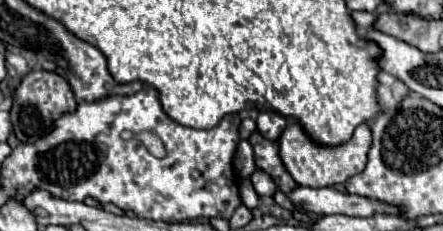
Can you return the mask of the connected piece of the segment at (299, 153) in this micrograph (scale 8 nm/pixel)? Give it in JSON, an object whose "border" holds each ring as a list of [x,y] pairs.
{"border":[[[290,124],[282,136],[280,136],[280,160],[286,166],[286,170],[290,172],[290,176],[296,180],[298,186],[308,186],[308,188],[326,188],[326,186],[336,186],[336,184],[344,184],[348,178],[360,174],[366,166],[366,154],[372,142],[370,136],[370,128],[368,124],[360,124],[354,130],[352,140],[348,140],[346,144],[328,148],[328,146],[318,146],[314,144],[304,130],[298,124]]]}

